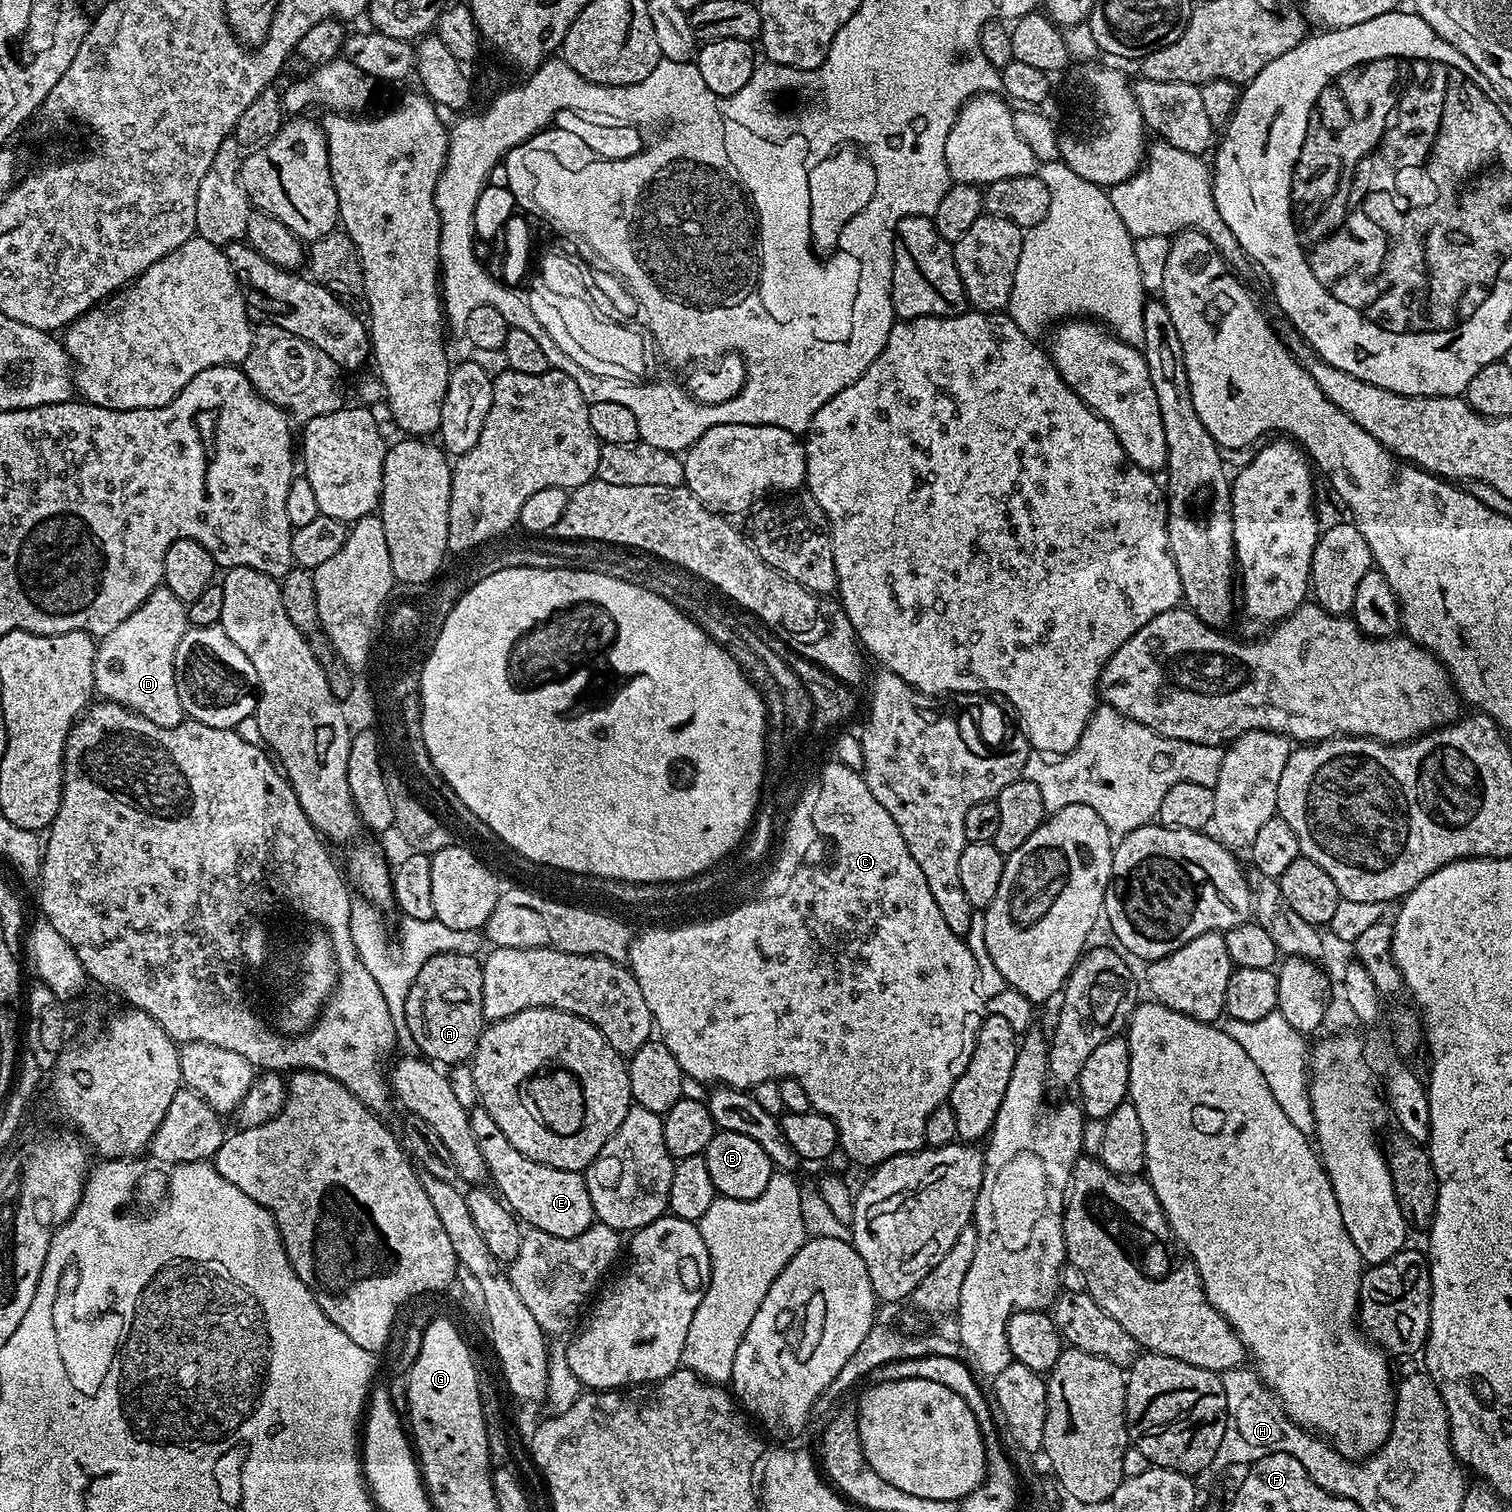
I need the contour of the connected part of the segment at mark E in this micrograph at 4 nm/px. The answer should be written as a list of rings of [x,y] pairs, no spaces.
[[[482,1107],[471,1109],[468,1121],[478,1142],[478,1150],[482,1150],[482,1158],[486,1158],[495,1191],[528,1228],[537,1228],[558,1238],[574,1238],[592,1225],[594,1217],[590,1190],[581,1173],[558,1170],[554,1166],[526,1158],[526,1154],[514,1150],[514,1146],[506,1142],[506,1134],[498,1130],[494,1118],[490,1118],[490,1114],[486,1114]]]

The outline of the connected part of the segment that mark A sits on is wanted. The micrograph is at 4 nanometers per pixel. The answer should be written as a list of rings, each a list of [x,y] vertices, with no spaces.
[[[458,950],[455,952],[439,952],[434,954],[422,970],[418,970],[418,978],[410,986],[410,994],[406,994],[404,1003],[406,1026],[410,1026],[410,1034],[414,1034],[416,1052],[423,1059],[435,1062],[440,1066],[451,1066],[471,1061],[472,1055],[486,1027],[482,1014],[482,964],[476,956],[467,956]]]

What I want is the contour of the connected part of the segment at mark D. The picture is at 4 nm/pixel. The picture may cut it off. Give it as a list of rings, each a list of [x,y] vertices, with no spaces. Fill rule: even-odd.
[[[158,587],[110,634],[106,634],[97,643],[94,657],[94,692],[109,704],[120,704],[129,708],[142,718],[150,718],[154,726],[176,728],[183,724],[186,717],[182,710],[182,702],[178,702],[178,686],[174,682],[174,650],[178,650],[178,642],[182,642],[182,634],[189,628],[188,609],[184,601],[178,599],[169,588]]]

